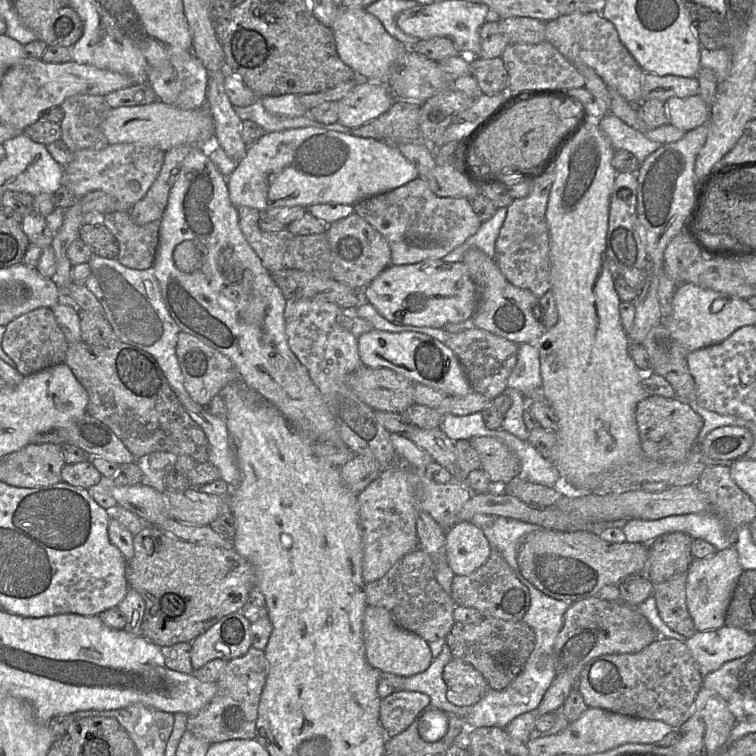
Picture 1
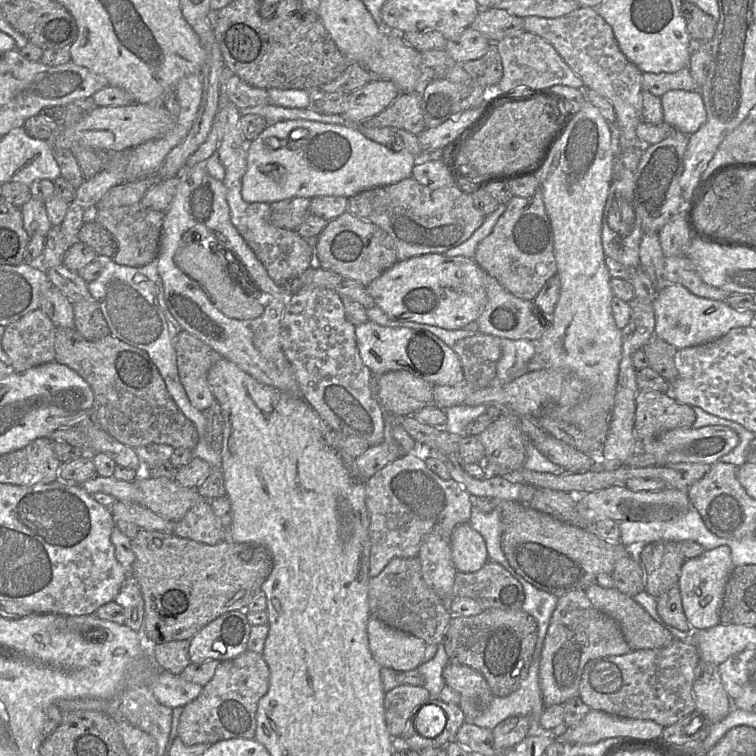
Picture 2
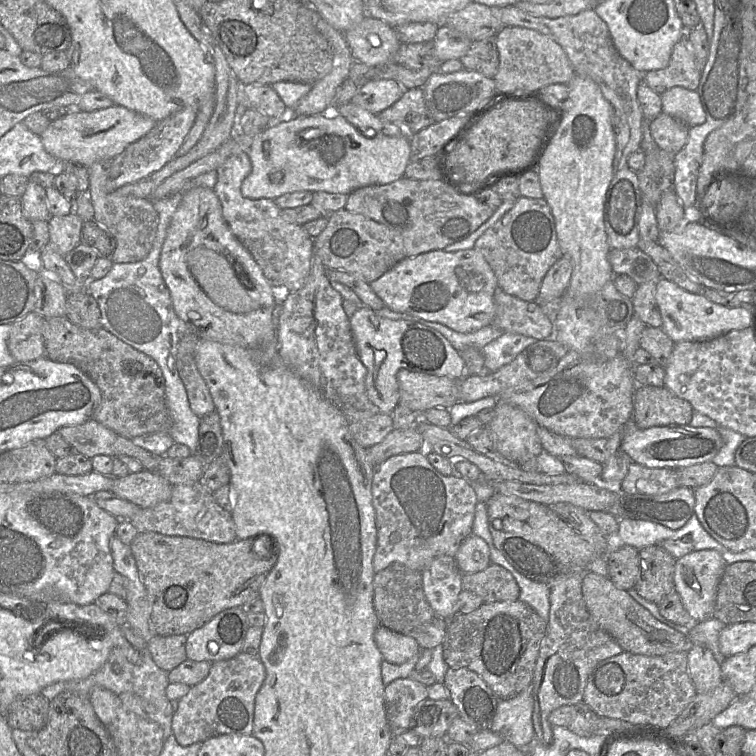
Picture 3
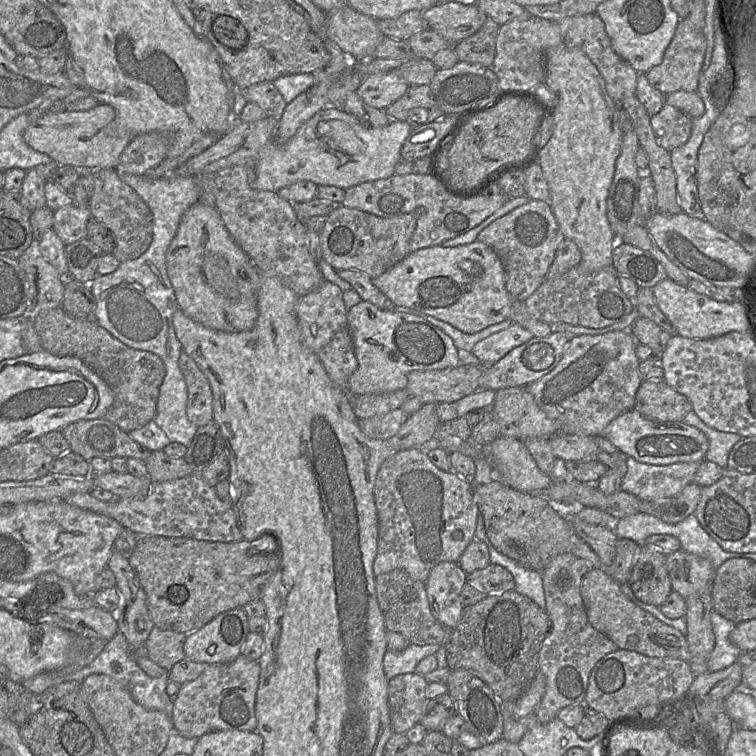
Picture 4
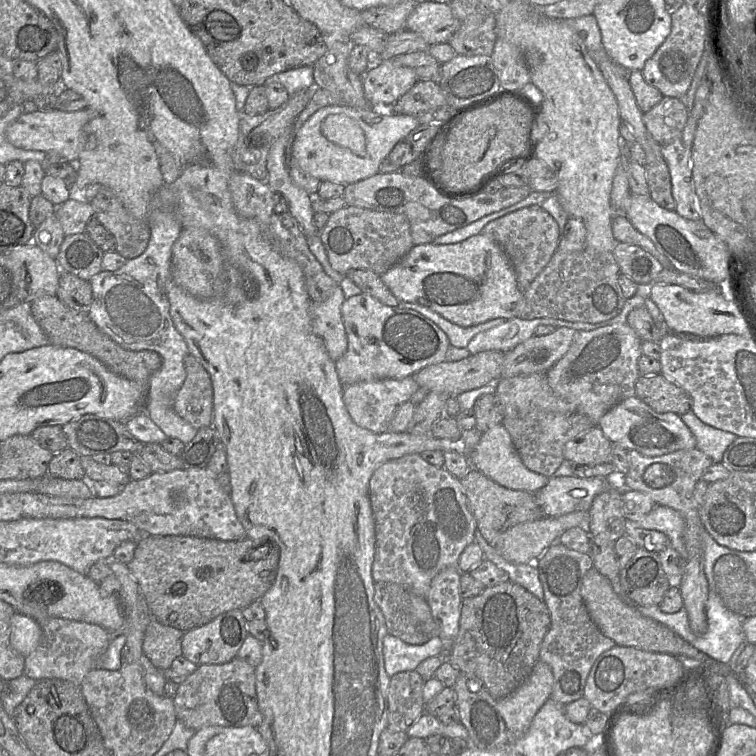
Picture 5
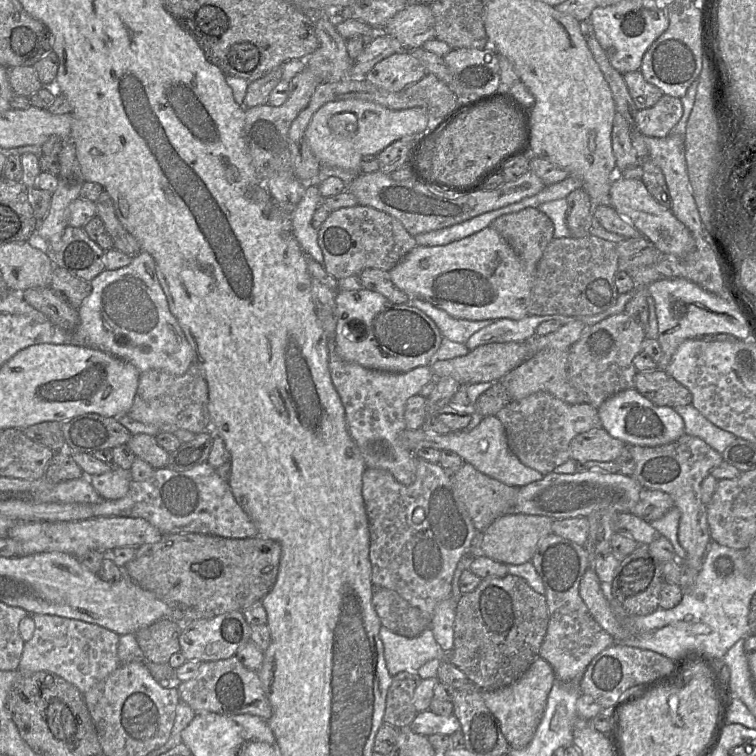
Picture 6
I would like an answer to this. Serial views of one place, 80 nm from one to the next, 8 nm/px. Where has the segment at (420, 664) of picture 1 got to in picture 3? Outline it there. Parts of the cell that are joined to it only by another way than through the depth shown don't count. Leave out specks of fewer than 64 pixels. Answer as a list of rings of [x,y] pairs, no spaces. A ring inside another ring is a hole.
[[[381,624],[374,632],[374,640],[383,660],[396,665],[407,662],[421,650],[414,638],[392,631]]]

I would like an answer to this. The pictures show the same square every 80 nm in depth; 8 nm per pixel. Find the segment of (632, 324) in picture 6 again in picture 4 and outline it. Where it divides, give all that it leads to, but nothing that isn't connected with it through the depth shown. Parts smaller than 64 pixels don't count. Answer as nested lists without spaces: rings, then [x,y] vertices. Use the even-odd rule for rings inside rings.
[[[610,331],[599,335],[576,335],[571,338],[557,366],[525,389],[545,414],[560,425],[560,432],[587,436],[604,436],[608,424],[635,407],[636,392],[641,384],[636,342],[630,331]]]

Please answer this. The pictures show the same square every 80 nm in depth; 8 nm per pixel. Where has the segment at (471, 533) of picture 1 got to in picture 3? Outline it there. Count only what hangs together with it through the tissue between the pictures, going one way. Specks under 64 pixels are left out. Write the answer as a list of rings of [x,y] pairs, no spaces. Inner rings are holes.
[[[474,534],[463,540],[454,559],[462,574],[480,572],[491,564],[487,543]]]

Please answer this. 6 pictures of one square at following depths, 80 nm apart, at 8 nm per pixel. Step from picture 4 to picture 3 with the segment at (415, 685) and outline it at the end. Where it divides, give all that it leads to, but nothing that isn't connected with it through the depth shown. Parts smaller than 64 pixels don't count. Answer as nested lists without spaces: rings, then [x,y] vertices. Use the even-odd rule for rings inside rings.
[[[398,678],[385,686],[384,701],[388,724],[393,736],[410,729],[410,722],[418,708],[424,707],[428,687],[411,678]]]

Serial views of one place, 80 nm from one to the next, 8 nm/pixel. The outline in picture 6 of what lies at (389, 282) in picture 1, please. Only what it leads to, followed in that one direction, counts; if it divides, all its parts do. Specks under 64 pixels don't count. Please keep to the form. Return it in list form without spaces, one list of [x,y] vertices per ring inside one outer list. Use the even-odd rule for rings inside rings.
[[[491,226],[440,246],[416,245],[389,271],[393,284],[410,299],[421,299],[457,319],[521,320],[528,315],[537,265],[527,265]]]

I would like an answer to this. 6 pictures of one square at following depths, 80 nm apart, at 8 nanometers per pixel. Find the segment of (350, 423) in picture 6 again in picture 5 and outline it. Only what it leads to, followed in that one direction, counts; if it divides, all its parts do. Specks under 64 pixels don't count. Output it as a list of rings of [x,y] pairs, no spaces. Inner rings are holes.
[[[407,376],[402,379],[383,379],[369,382],[358,382],[343,386],[343,401],[352,418],[360,427],[373,433],[384,433],[392,420],[396,410],[418,391],[419,384],[414,377]]]

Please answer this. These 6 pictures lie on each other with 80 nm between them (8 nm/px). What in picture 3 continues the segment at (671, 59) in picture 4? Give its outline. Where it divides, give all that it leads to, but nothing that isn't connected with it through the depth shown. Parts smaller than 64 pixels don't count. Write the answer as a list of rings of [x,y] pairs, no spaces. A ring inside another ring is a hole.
[[[685,35],[685,38],[675,44],[668,66],[644,73],[643,81],[654,92],[661,95],[677,86],[696,90],[701,74]]]

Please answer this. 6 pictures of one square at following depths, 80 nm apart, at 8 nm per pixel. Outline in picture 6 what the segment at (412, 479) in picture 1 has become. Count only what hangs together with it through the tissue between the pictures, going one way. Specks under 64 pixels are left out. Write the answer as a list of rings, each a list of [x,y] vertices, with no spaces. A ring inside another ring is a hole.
[[[417,457],[415,481],[404,485],[387,470],[367,468],[362,476],[362,496],[369,521],[373,585],[395,591],[411,606],[432,618],[436,605],[451,595],[456,567],[463,557],[468,556],[478,533],[454,489],[450,473],[437,463]]]

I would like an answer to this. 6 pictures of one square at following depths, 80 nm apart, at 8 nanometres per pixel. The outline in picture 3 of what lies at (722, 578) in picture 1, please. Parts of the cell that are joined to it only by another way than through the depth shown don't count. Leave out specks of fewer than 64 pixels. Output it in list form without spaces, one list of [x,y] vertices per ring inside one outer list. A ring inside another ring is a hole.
[[[694,550],[676,559],[674,590],[679,594],[693,625],[713,617],[717,589],[726,565],[722,555],[716,550]]]

